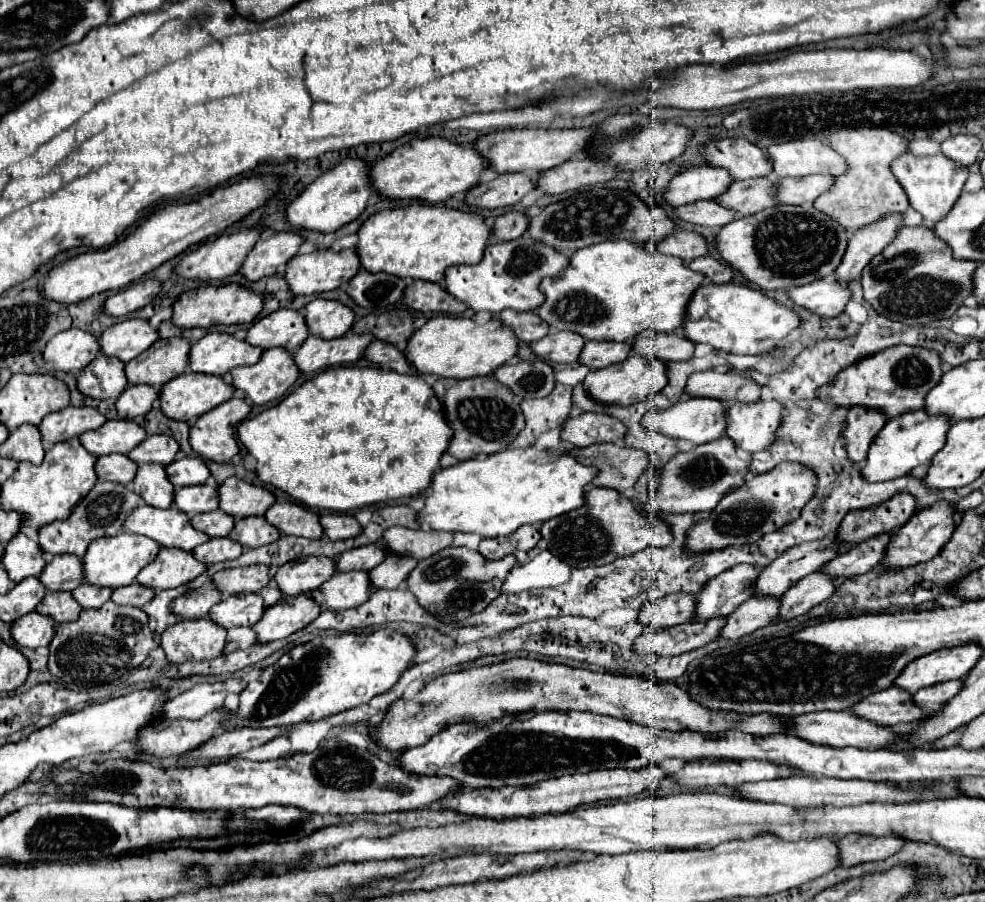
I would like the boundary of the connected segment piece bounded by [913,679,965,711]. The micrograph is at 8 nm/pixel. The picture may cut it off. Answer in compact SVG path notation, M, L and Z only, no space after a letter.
M955 679L955 681L943 681L939 685L931 685L927 689L921 689L913 695L913 701L929 711L939 711L949 699L953 699L961 689L963 689L965 681L963 679Z

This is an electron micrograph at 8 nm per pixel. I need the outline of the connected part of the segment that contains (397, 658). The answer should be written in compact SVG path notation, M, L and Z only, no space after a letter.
M375 629L359 635L347 633L315 637L305 645L293 647L275 665L267 667L259 679L249 681L239 693L237 711L227 715L221 729L291 727L353 709L391 689L399 675L411 667L413 655L413 643L399 631L391 629Z

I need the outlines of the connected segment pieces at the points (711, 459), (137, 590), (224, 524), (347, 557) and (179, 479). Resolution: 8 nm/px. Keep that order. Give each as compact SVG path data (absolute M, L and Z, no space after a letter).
M727 437L715 439L705 445L697 445L689 453L679 453L671 457L661 467L659 481L649 487L649 499L643 503L643 509L649 515L713 511L721 497L743 485L743 473L747 471L747 465L747 461L739 459L733 441Z
M131 583L123 589L115 589L111 593L111 601L117 605L133 605L133 607L143 607L147 601L151 601L151 597L155 595L153 589L147 589L139 583Z
M215 509L209 513L193 515L191 525L209 537L227 537L231 533L231 529L235 527L235 519L227 513L223 513L221 509Z
M375 543L375 545L363 545L357 549L349 549L343 555L337 557L335 567L337 571L371 571L375 565L379 565L379 561L383 561L385 549Z
M183 457L165 467L169 481L179 487L179 485L201 485L209 477L209 469L203 459L199 457Z

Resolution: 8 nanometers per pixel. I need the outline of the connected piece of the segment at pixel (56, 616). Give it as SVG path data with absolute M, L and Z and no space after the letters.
M47 591L35 611L51 617L55 623L65 623L65 621L75 621L83 609L79 609L79 605L75 605L75 601L71 601L71 593Z

